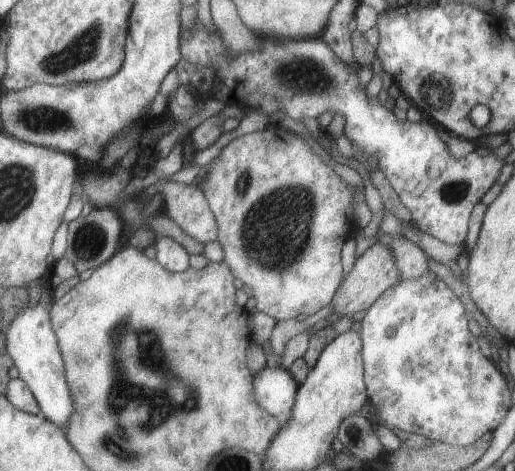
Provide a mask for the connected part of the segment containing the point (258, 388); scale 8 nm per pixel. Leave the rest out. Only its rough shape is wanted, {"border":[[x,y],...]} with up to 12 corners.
{"border":[[266,365],[253,376],[253,398],[282,419],[299,386],[285,368]]}

